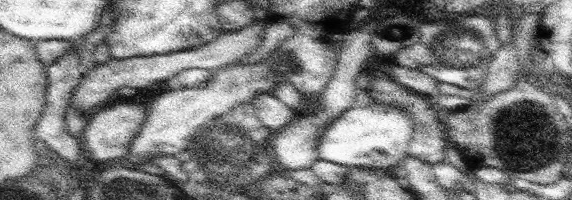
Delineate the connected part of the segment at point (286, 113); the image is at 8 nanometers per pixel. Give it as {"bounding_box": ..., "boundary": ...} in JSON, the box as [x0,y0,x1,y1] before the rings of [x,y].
{"bounding_box":[252,92,298,133],"boundary":[[[273,92],[256,95],[252,99],[252,104],[260,121],[274,133],[286,127],[298,116],[298,110],[284,104]]]}

